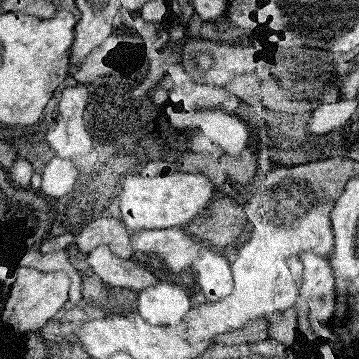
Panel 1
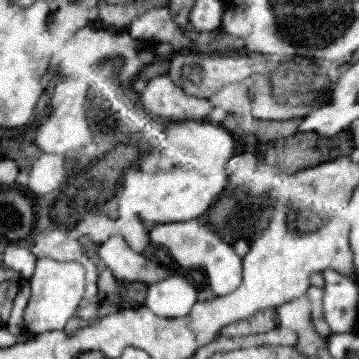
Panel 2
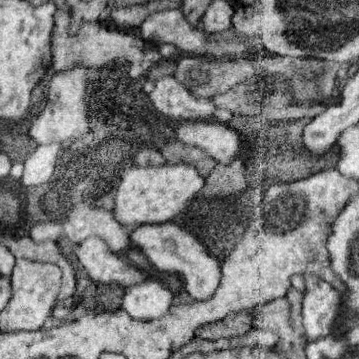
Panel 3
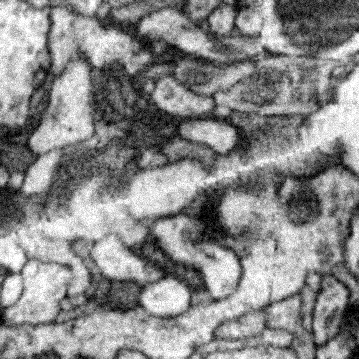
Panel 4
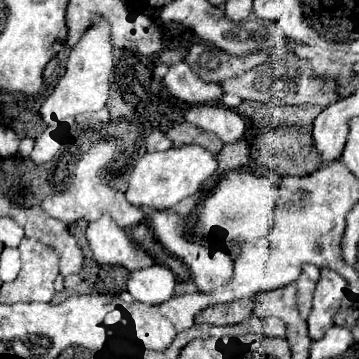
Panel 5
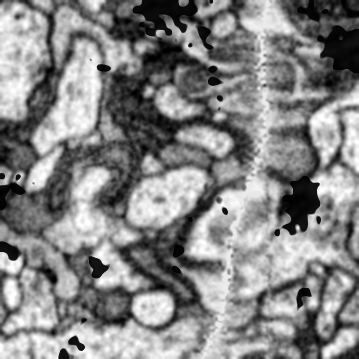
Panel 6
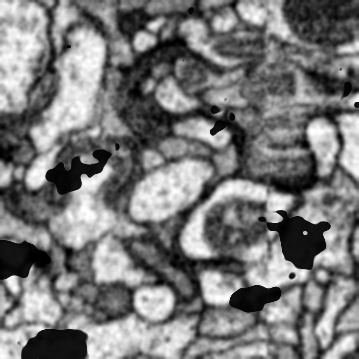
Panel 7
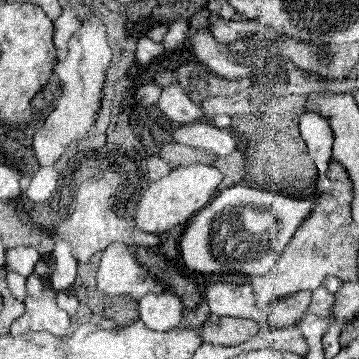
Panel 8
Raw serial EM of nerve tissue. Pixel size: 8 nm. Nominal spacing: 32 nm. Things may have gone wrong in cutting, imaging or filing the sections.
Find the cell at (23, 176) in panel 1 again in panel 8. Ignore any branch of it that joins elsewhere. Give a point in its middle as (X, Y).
(1, 181)

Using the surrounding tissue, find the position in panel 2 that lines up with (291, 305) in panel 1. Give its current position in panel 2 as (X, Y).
(299, 295)

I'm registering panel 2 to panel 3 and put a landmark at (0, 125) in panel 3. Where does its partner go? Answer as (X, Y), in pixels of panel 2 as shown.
(4, 133)

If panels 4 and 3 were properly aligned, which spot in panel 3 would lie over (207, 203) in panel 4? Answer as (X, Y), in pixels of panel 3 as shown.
(193, 216)

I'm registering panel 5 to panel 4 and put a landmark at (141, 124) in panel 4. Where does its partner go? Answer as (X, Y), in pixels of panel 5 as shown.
(151, 105)

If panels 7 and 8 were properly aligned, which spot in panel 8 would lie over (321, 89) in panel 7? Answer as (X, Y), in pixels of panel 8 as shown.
(315, 81)

